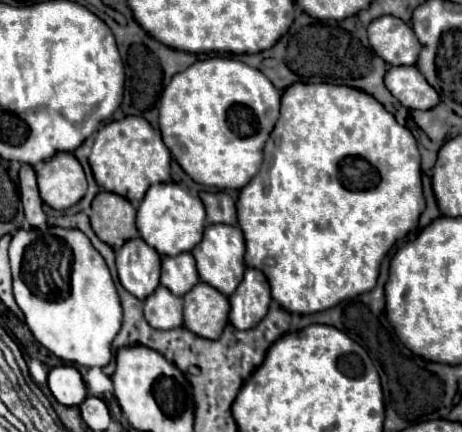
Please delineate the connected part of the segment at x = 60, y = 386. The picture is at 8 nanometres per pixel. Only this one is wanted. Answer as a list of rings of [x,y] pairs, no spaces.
[[[61,365],[49,371],[49,389],[53,397],[67,407],[81,405],[87,397],[81,373],[71,365]]]

